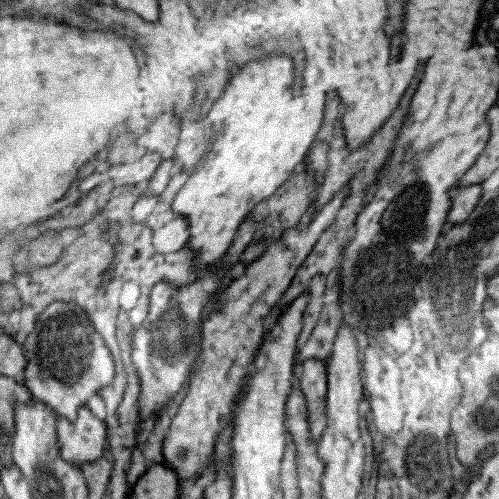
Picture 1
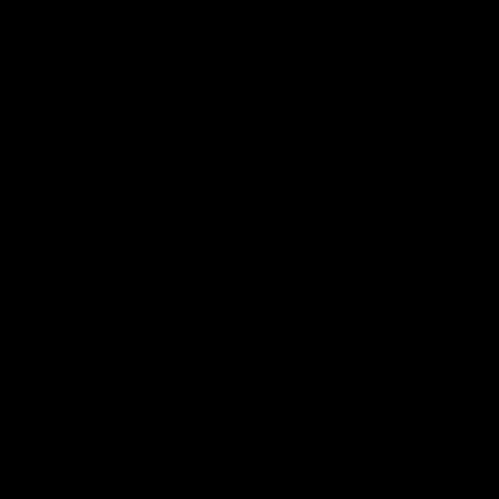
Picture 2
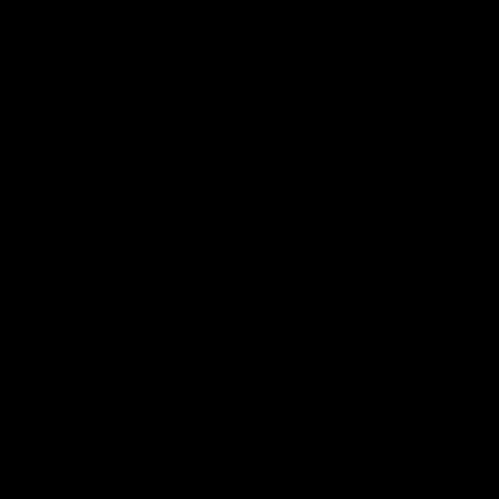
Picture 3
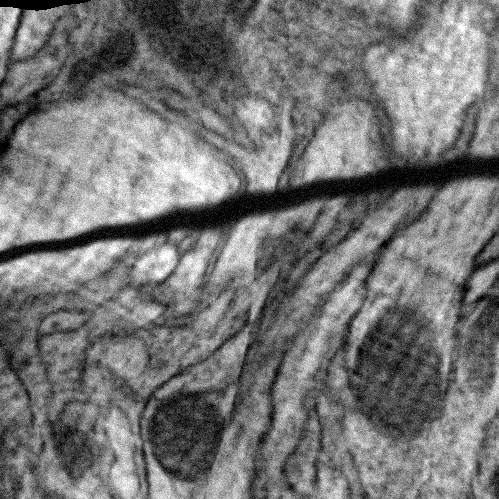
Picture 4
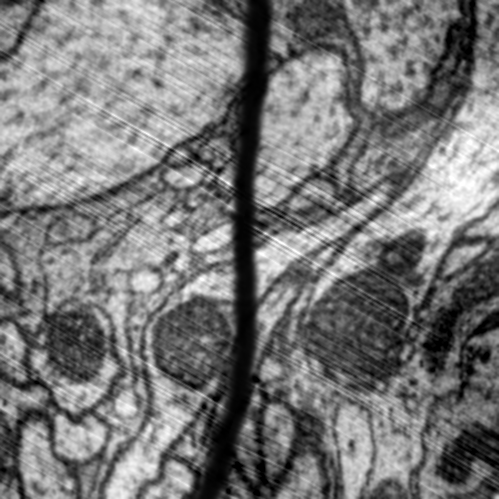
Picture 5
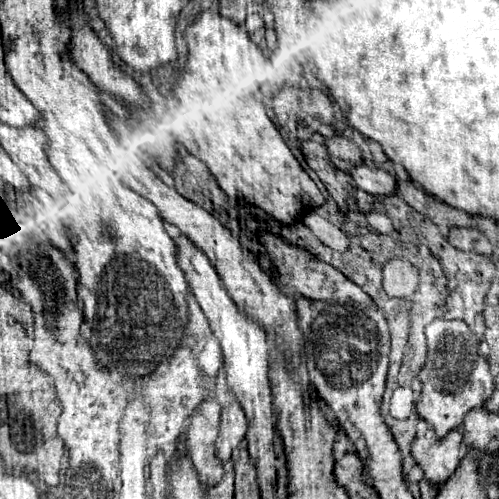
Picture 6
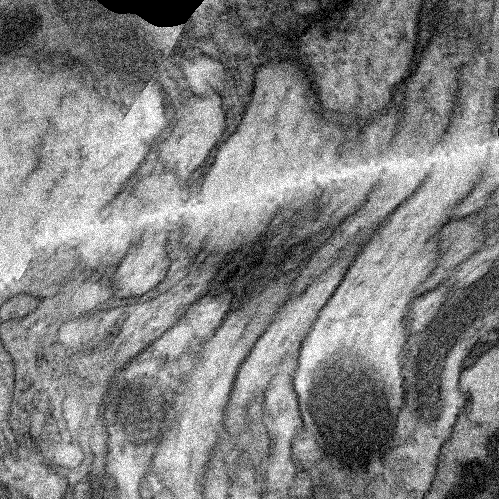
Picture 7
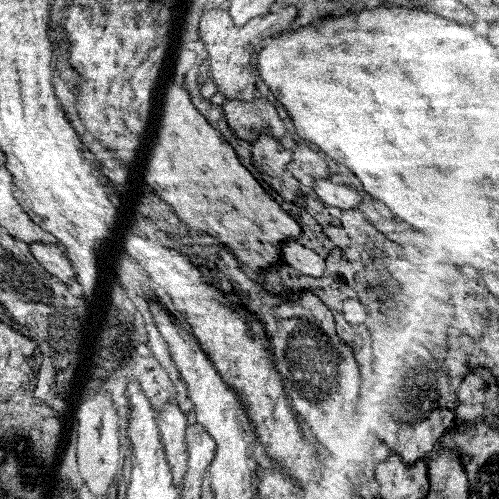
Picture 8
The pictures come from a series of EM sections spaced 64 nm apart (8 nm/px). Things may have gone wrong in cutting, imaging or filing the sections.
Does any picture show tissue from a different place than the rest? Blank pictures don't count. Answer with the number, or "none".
none

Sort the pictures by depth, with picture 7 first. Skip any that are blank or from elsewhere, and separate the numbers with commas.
7, 4, 6, 5, 8, 1

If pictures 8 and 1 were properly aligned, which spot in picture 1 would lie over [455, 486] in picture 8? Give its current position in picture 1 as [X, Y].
[27, 449]

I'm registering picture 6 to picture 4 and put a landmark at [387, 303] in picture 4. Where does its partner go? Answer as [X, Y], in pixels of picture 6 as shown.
[148, 258]

